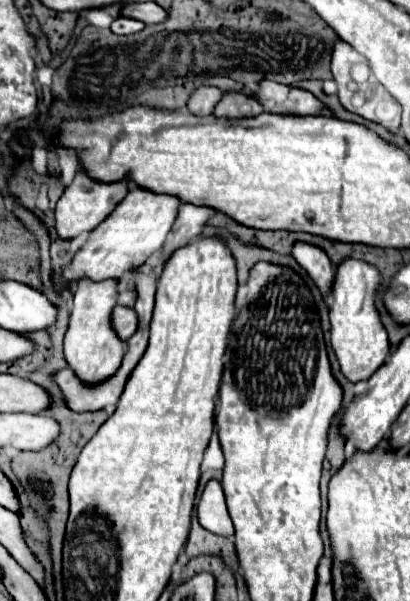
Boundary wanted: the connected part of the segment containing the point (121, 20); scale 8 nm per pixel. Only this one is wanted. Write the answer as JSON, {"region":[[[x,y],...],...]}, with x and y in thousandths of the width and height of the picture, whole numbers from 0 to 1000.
{"region":[[[288,28],[288,32],[273,35],[268,48],[283,58],[322,58],[322,55],[346,52],[351,48],[351,38],[346,35],[332,35],[332,32],[317,32],[317,28]]]}

